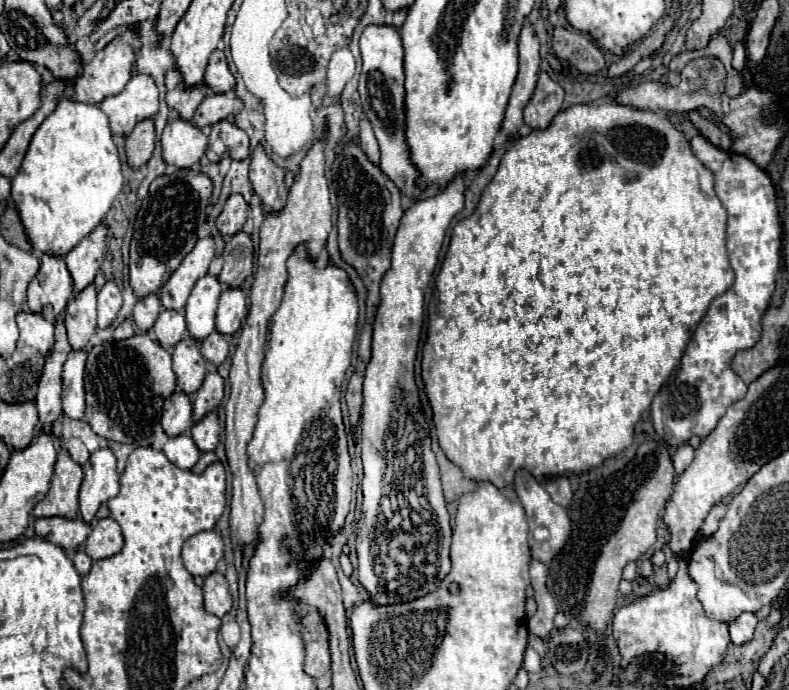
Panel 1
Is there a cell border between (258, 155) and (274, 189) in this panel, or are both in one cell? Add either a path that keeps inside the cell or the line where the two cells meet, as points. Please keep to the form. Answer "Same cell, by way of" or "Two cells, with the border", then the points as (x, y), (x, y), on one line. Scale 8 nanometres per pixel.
Same cell, by way of (269, 174)

